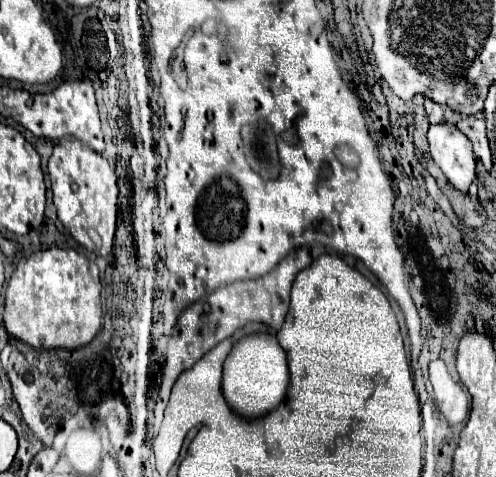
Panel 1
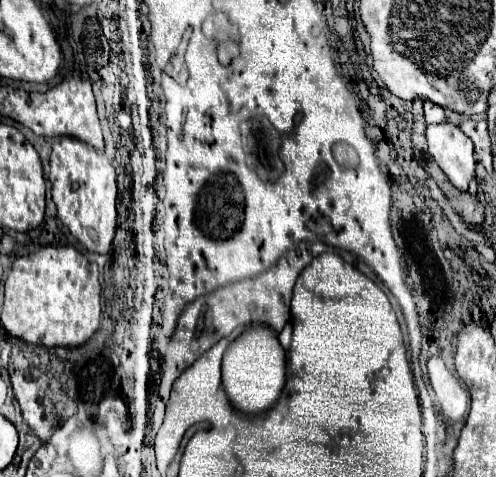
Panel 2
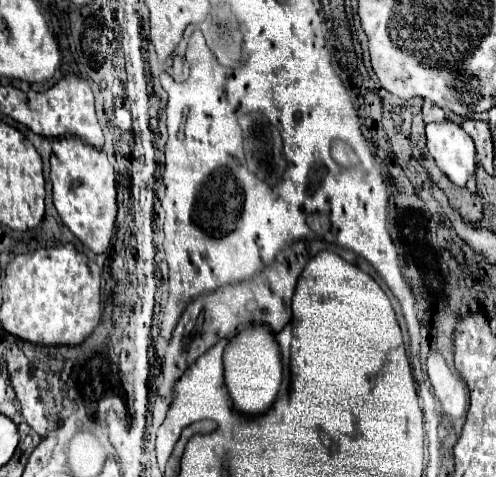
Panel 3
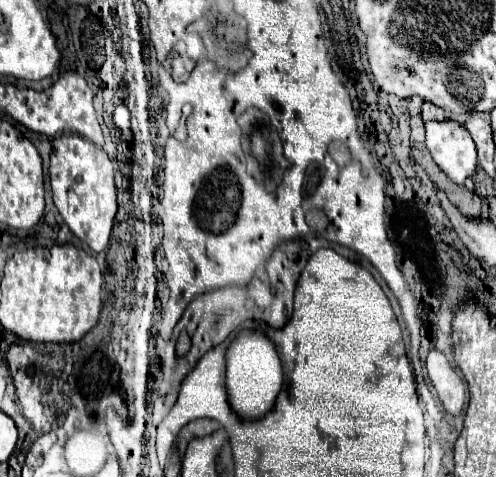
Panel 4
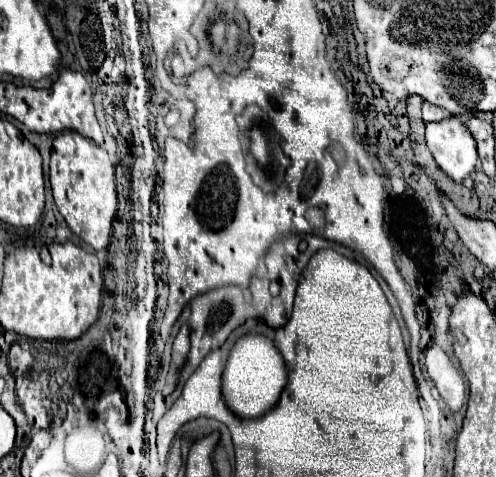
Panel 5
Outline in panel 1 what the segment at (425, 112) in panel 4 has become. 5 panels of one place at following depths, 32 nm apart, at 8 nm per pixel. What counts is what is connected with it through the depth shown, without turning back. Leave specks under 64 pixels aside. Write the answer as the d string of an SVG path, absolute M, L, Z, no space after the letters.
M426 100L424 108L426 108L426 116L428 116L430 124L440 124L442 122L442 112L440 112L438 104L434 104L432 100Z

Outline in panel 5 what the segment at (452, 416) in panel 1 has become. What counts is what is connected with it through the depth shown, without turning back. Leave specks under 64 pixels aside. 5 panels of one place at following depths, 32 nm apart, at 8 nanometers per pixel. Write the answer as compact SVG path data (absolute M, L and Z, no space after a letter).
M432 344L426 350L424 364L426 364L426 372L432 378L432 382L436 384L440 396L450 406L450 410L456 412L466 400L466 380L464 380L462 372L454 366L452 360L448 360L448 354L438 344Z

